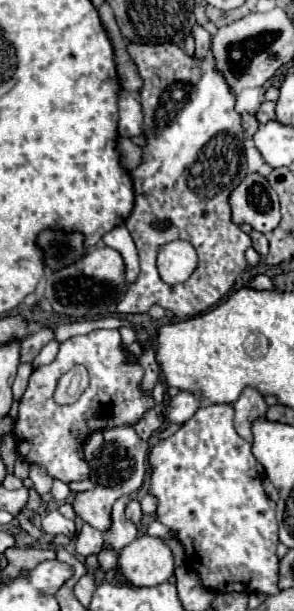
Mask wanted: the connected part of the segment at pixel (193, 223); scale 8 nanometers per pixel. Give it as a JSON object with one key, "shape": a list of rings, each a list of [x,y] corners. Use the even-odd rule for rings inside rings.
{"shape":[[[131,43],[127,51],[145,81],[137,97],[145,113],[143,131],[147,137],[147,145],[143,147],[143,163],[135,171],[131,171],[135,187],[135,207],[129,219],[125,221],[125,227],[133,235],[135,247],[139,251],[141,273],[139,279],[125,293],[125,299],[117,305],[117,311],[147,313],[151,305],[161,305],[163,309],[173,311],[177,319],[185,319],[217,305],[225,295],[231,293],[237,277],[247,269],[245,251],[251,247],[251,237],[231,221],[229,209],[229,193],[247,175],[245,149],[241,145],[245,133],[241,129],[241,115],[235,111],[235,95],[227,85],[223,73],[215,69],[213,57],[189,57],[181,47],[171,43]],[[177,239],[189,241],[195,247],[199,265],[185,285],[167,285],[161,281],[157,271],[157,253],[163,245]]]}

